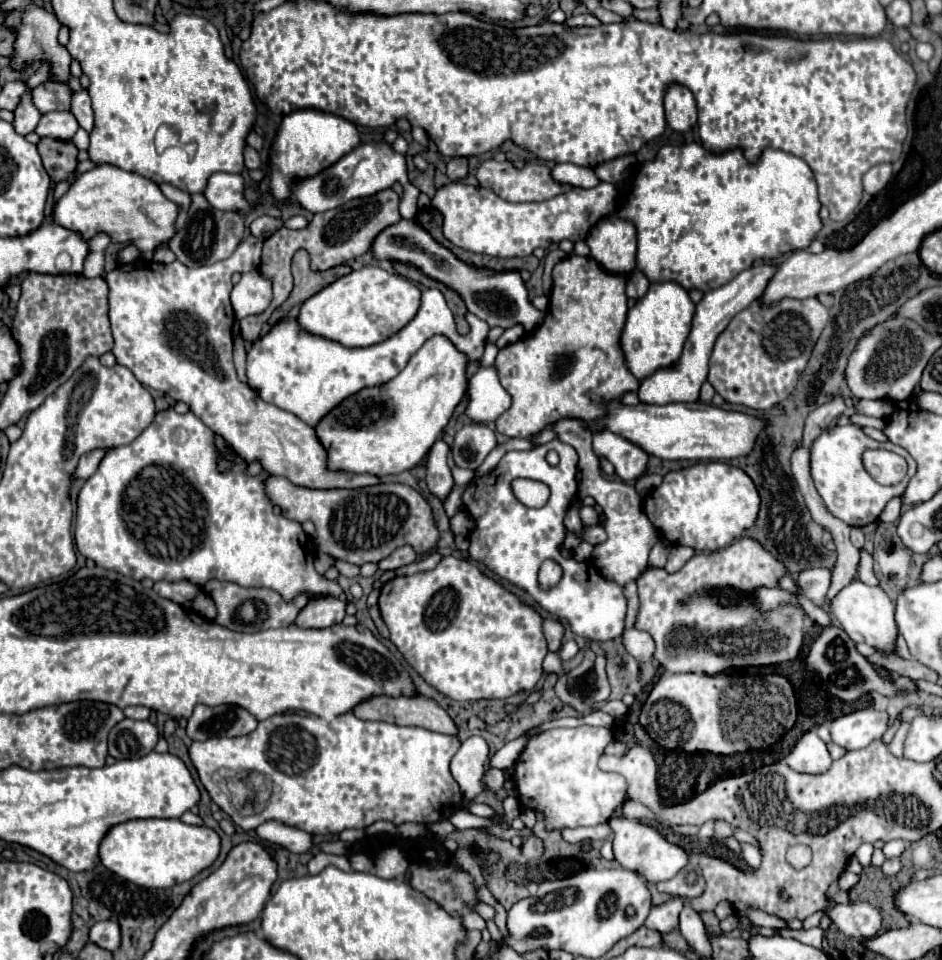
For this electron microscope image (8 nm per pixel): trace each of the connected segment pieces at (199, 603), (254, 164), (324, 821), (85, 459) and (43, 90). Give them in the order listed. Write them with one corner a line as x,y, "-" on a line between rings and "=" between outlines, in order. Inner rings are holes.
198,593
198,595
192,599
192,609
194,609
196,613
200,613
202,617
206,617
206,619
214,619
214,617
216,617
214,601
212,601
206,593
=
246,145
246,149
244,149
244,163
246,163
248,169
258,169
262,165
262,159
260,159
258,151
252,149
250,145
=
280,713
280,715
272,715
268,717
266,721
260,721
258,723
258,729
252,731
250,735
246,737
212,737
208,741
192,741
190,745
190,759
198,771
198,777
202,781
202,785
206,787
206,791
210,793
212,801
232,817
232,821
242,827
244,831
250,831
250,829
256,829
260,823
264,821
280,821
284,825
290,825
290,827
296,827
296,829
302,829
310,835
336,835
340,833
342,829
364,829
368,825
372,825
374,821
392,821
394,825
402,825
402,823
422,823
422,825
430,825
430,823
436,823
436,821
444,821
444,817
448,819
452,813
456,813
458,809
462,809
462,801
464,801
464,795
458,787
458,783
454,781
452,773
450,773
450,759
454,757
454,753
458,751
460,747
460,741
458,737
450,737
450,735
442,735
442,733
434,733
434,731
428,731
428,729
422,729
422,727
400,727
400,725
390,725
390,723
384,723
384,721
362,721
358,719
354,713
346,713
346,715
340,715
338,719
334,719
332,723
326,723
324,719
320,717
314,717
314,715
300,715
300,713
-
232,767
248,767
248,769
256,769
256,771
274,771
272,776
272,782
276,786
280,787
280,793
275,795
275,789
272,786
272,795
266,809
258,815
250,815
250,817
242,817
236,809
232,809
230,805
230,799
228,795
223,793
223,777
226,773
231,773
=
94,449
94,451
86,453
86,455
82,455
74,477
76,479
88,479
92,473
96,473
96,469
98,469
104,455
106,455
106,449
=
48,81
44,85
38,85
32,91
32,101
38,107
40,113
50,111
70,111
72,101
72,89
68,83
54,83

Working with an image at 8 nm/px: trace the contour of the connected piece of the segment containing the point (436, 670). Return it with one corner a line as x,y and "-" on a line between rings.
448,555
442,557
432,571
394,577
382,585
378,607
390,629
390,641
406,661
426,679
426,683
456,701
506,699
518,691
532,691
542,677
542,659
546,657
548,647
542,635
540,613
508,593
498,581
466,559

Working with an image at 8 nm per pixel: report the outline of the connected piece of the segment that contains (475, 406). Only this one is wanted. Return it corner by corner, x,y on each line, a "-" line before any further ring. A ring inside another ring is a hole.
480,367
470,377
470,403
466,415
476,423
494,423
500,413
508,411
512,397
500,385
494,367

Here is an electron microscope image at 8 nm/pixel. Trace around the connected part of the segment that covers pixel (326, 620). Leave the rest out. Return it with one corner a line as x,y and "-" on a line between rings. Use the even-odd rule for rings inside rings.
314,597
308,605
298,613
296,625
324,629
336,623
342,623
346,615
346,601
338,597

